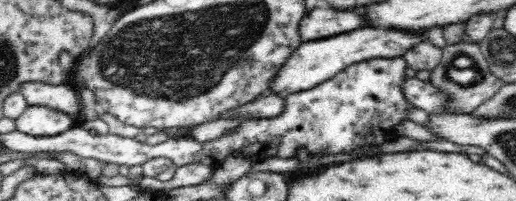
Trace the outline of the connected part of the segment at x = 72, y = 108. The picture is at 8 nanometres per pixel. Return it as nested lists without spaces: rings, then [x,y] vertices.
[[[41,82],[23,83],[20,89],[28,106],[47,106],[70,114],[78,124],[83,121],[80,118],[80,97],[67,83],[57,86]]]

